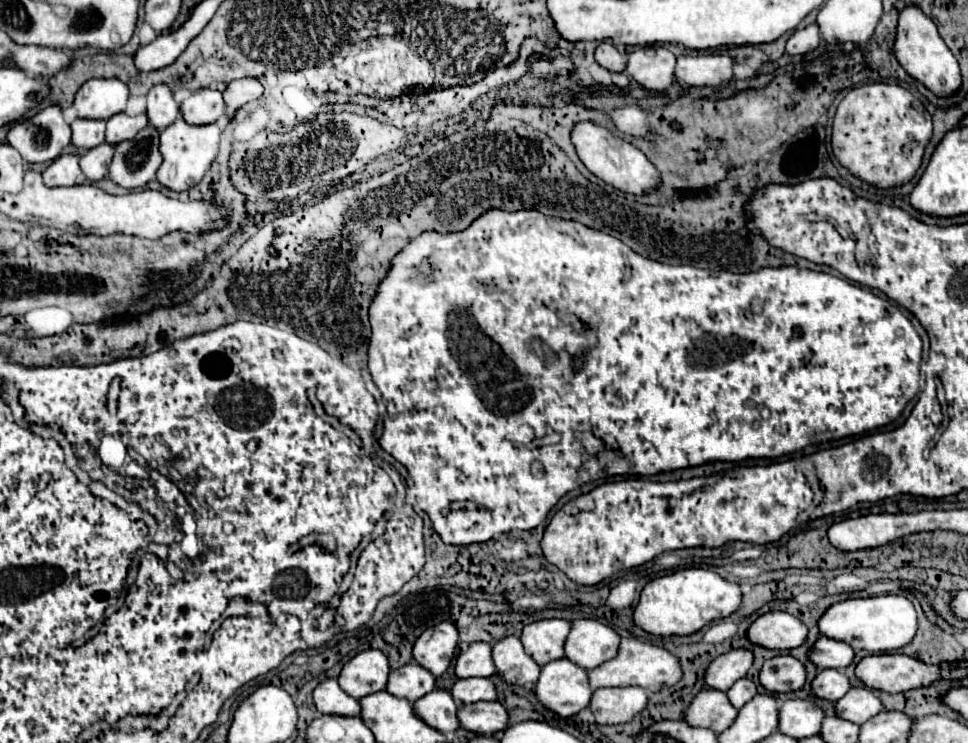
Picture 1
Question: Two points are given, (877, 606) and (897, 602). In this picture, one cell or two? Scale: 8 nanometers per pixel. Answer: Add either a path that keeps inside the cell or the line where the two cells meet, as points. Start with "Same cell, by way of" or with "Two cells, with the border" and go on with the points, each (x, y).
Same cell, by way of (887, 604)

